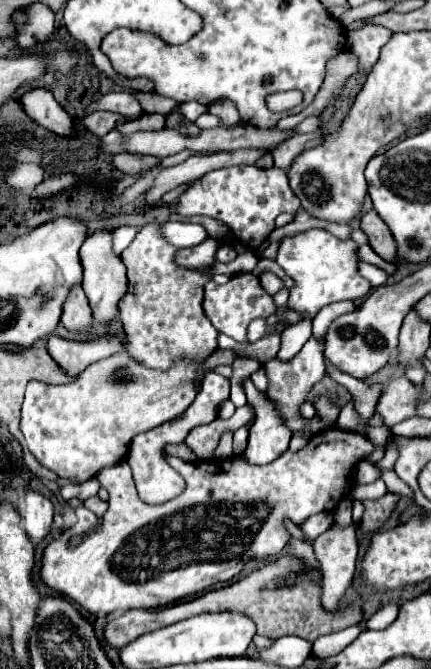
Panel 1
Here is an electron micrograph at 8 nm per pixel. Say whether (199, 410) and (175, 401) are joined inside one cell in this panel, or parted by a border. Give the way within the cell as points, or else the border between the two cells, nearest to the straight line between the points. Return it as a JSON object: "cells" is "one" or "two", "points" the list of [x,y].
{"cells":"two","points":[[134,437],[144,431],[159,427],[166,423],[166,421],[171,421],[186,411],[194,402],[202,381],[208,373],[216,372],[231,380]]}

